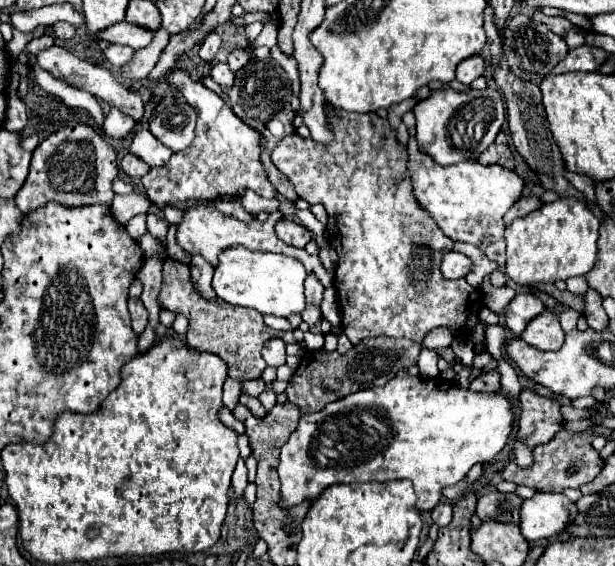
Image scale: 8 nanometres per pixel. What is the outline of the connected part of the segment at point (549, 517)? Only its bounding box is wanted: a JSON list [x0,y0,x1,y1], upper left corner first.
[520,492,576,540]

